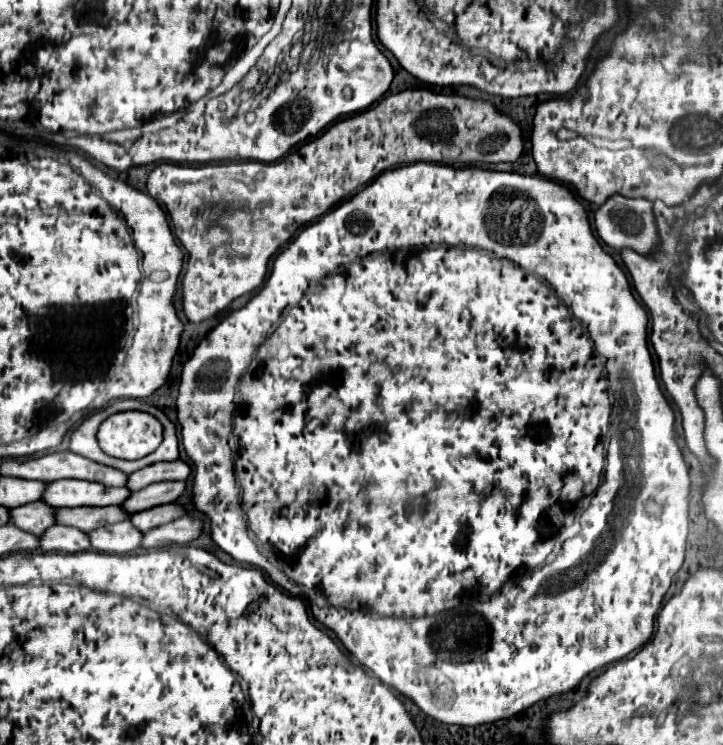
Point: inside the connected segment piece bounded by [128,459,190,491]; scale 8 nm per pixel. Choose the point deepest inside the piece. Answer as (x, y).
(179, 469)

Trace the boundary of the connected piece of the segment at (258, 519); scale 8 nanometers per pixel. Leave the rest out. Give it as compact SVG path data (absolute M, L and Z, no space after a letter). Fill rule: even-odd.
M432 163L404 165L404 167L392 169L388 173L382 173L368 187L364 187L362 191L344 199L336 209L332 209L330 213L326 213L318 221L306 225L298 233L298 237L276 257L276 261L272 265L272 273L270 273L268 281L264 283L264 287L242 309L232 311L220 325L216 325L202 339L202 343L196 347L194 355L186 361L186 365L182 369L184 379L180 383L180 395L176 401L176 409L178 409L178 421L182 425L182 443L184 443L186 455L190 457L190 461L194 465L192 493L194 493L196 509L208 515L208 519L212 523L212 539L222 551L232 555L238 563L248 563L248 565L262 569L264 573L270 575L272 583L276 583L278 587L282 587L290 595L306 597L310 603L312 615L318 623L332 629L346 650L354 655L366 669L370 669L388 687L410 697L426 715L434 717L440 723L472 725L472 727L492 723L498 719L508 719L508 717L532 707L538 701L544 701L552 695L572 691L588 673L592 673L592 671L596 671L596 669L600 669L612 661L620 661L626 655L630 655L632 651L640 649L650 639L650 635L654 631L654 619L656 619L656 613L662 605L662 599L664 599L664 595L672 583L672 577L680 571L680 567L684 563L686 535L688 535L690 477L688 477L688 465L686 465L686 461L684 461L684 457L676 445L676 439L674 439L674 413L672 413L666 397L662 395L660 385L658 385L656 375L654 375L654 365L652 365L652 357L650 357L648 341L646 341L646 327L648 327L648 315L640 307L640 303L634 299L624 271L616 265L612 255L604 253L602 245L598 243L598 239L594 237L594 233L590 229L586 209L576 201L576 197L572 195L572 191L566 185L556 183L556 181L546 179L546 177L526 177L526 175L518 175L518 173L500 173L500 171L486 171L486 169L454 169L448 165L432 165ZM230 433L238 441L238 447L234 447L234 449L230 449L230 445L228 445ZM556 445L568 445L568 459L566 461L560 461L560 463L556 461ZM582 497L588 497L586 509L577 510L576 504L572 509L573 516L568 517L570 522L577 522L577 525L560 523L564 522L564 511L560 505L562 503L576 503Z

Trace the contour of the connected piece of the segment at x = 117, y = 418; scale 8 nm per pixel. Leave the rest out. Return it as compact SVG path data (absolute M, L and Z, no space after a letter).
M144 411L114 413L100 425L98 443L112 457L142 459L162 443L162 423Z

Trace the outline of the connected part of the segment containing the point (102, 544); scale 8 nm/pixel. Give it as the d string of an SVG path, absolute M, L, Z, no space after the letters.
M130 521L106 525L88 533L94 551L102 553L130 553L140 547L142 531L136 529Z

